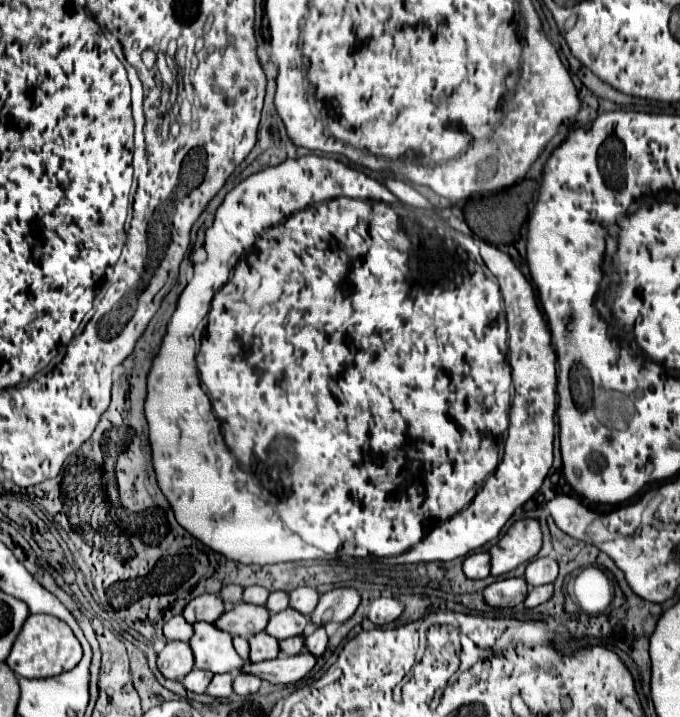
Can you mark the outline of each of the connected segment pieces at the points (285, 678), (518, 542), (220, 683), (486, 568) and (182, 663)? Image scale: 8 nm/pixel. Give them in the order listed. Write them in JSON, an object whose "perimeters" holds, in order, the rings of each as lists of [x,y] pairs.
{"perimeters":[[[[300,652],[296,656],[284,656],[280,654],[274,660],[258,662],[258,664],[246,664],[242,672],[250,672],[260,676],[262,680],[268,680],[272,684],[292,684],[302,680],[316,664],[316,658],[310,652]]],[[[534,518],[516,520],[508,532],[490,548],[492,576],[508,574],[522,562],[532,560],[542,548],[542,528]]],[[[230,672],[228,674],[214,674],[214,678],[212,678],[206,692],[214,698],[228,700],[232,696],[232,680],[234,680],[234,676]]],[[[476,552],[476,554],[470,554],[466,560],[464,560],[464,574],[472,580],[476,578],[486,578],[490,574],[490,556],[488,552]]],[[[168,642],[166,648],[158,654],[158,668],[166,678],[182,680],[192,668],[192,648],[188,642]]]]}

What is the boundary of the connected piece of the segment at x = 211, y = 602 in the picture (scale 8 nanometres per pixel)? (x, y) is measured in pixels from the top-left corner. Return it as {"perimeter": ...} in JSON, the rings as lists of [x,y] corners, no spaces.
{"perimeter":[[[202,594],[194,598],[186,608],[184,608],[184,618],[194,624],[194,622],[216,622],[224,612],[224,600],[220,600],[218,594]]]}

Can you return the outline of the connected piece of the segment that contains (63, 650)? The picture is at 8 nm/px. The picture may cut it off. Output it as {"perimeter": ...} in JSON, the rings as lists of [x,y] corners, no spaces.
{"perimeter":[[[30,614],[8,656],[8,666],[22,678],[50,678],[72,670],[82,660],[82,646],[72,630],[50,614]]]}

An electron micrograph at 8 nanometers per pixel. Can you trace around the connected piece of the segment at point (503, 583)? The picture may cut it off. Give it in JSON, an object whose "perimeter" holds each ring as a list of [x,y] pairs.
{"perimeter":[[[506,578],[490,584],[484,590],[486,602],[490,606],[500,606],[500,608],[512,608],[524,602],[526,596],[528,596],[528,582],[524,578]]]}

